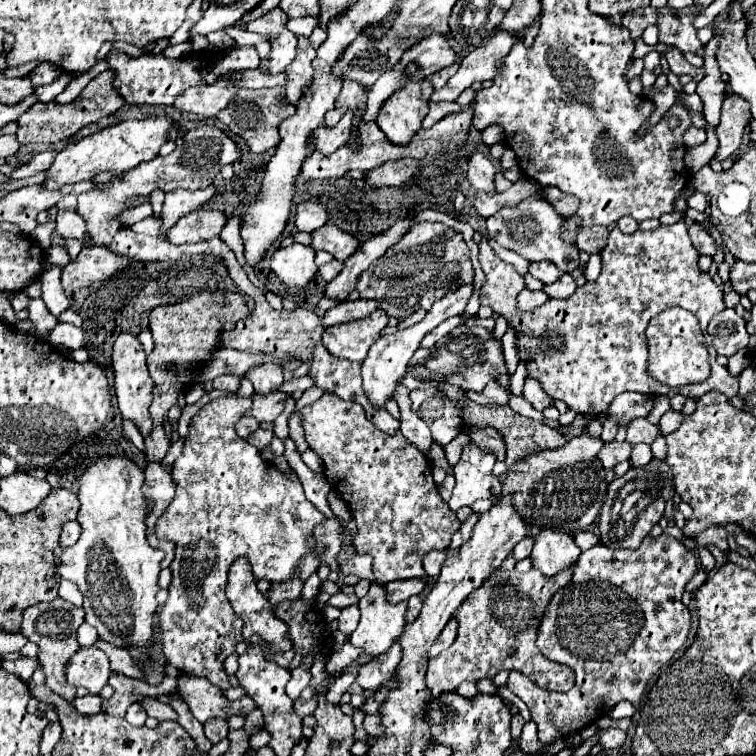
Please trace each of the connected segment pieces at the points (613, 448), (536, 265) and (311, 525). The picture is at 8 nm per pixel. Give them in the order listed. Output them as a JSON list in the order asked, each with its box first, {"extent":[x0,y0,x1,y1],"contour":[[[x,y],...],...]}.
[{"extent":[598,442,632,482],"contour":[[[606,442],[604,444],[604,450],[600,450],[598,458],[602,460],[604,468],[606,468],[606,476],[608,476],[608,482],[614,480],[614,466],[622,460],[630,460],[630,454],[632,454],[632,444],[630,442]]]},{"extent":[530,262,564,284],"contour":[[[532,262],[530,264],[530,274],[534,278],[538,278],[542,284],[552,284],[556,282],[564,272],[556,270],[556,266],[552,266],[552,262]]]},{"extent":[156,398,326,690],"contour":[[[220,398],[198,410],[198,414],[192,418],[184,450],[172,464],[176,496],[156,522],[156,536],[176,544],[176,556],[170,564],[170,596],[158,616],[164,656],[168,664],[178,668],[182,674],[206,678],[220,690],[230,688],[224,660],[234,654],[236,644],[242,642],[242,618],[232,610],[226,598],[228,572],[232,562],[244,556],[252,566],[256,580],[264,578],[268,582],[286,582],[294,576],[306,580],[320,566],[318,546],[308,546],[308,538],[318,524],[326,522],[326,516],[306,500],[304,488],[294,470],[282,472],[274,464],[264,462],[258,448],[250,442],[244,442],[244,438],[236,434],[234,426],[248,406],[252,406],[250,398]]]}]

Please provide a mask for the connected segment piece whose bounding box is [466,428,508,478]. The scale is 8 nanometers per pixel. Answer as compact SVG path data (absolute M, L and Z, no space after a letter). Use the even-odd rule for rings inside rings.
M466 428L466 434L472 438L472 442L480 448L486 448L490 450L492 454L496 454L496 464L494 464L494 470L492 474L498 478L502 476L508 466L504 464L504 456L506 456L506 450L504 450L504 440L500 438L498 430L492 430L492 428L480 428L480 430L472 430L472 428Z

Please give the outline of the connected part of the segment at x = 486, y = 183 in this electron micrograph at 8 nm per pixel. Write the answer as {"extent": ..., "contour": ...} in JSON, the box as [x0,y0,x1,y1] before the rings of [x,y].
{"extent":[468,152,496,192],"contour":[[[476,152],[468,158],[468,180],[478,192],[496,192],[494,176],[496,176],[496,166],[486,154]]]}

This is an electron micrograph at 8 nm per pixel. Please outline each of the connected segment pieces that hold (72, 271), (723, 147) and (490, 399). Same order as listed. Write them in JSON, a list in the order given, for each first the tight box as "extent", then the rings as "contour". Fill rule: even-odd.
[{"extent":[62,246,130,294],"contour":[[[88,246],[76,256],[74,262],[64,266],[62,270],[62,288],[70,294],[76,288],[90,286],[92,282],[110,278],[116,270],[124,270],[130,266],[130,258],[108,252],[104,246]]]},{"extent":[716,94,750,160],"contour":[[[728,94],[722,104],[722,116],[718,124],[718,140],[720,146],[716,150],[716,160],[724,160],[732,156],[732,152],[740,146],[740,138],[744,134],[744,126],[750,122],[748,104],[738,94]]]},{"extent":[468,382,512,404],"contour":[[[488,382],[486,390],[482,392],[468,392],[468,396],[476,404],[508,404],[512,398],[512,390],[508,386],[502,386],[498,382]]]}]

